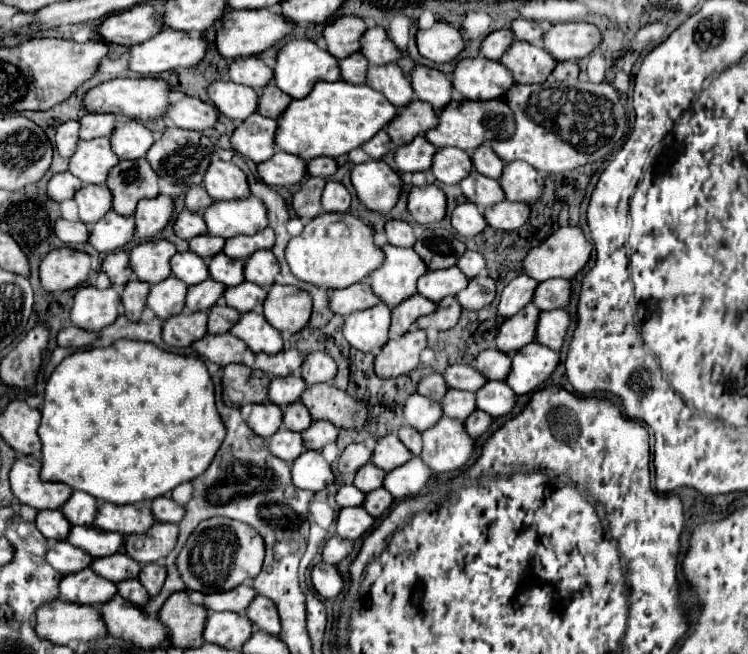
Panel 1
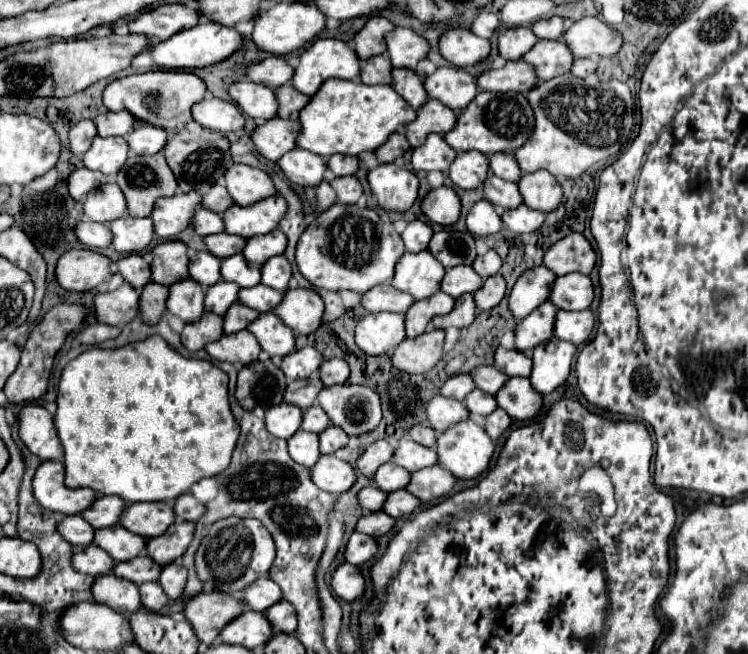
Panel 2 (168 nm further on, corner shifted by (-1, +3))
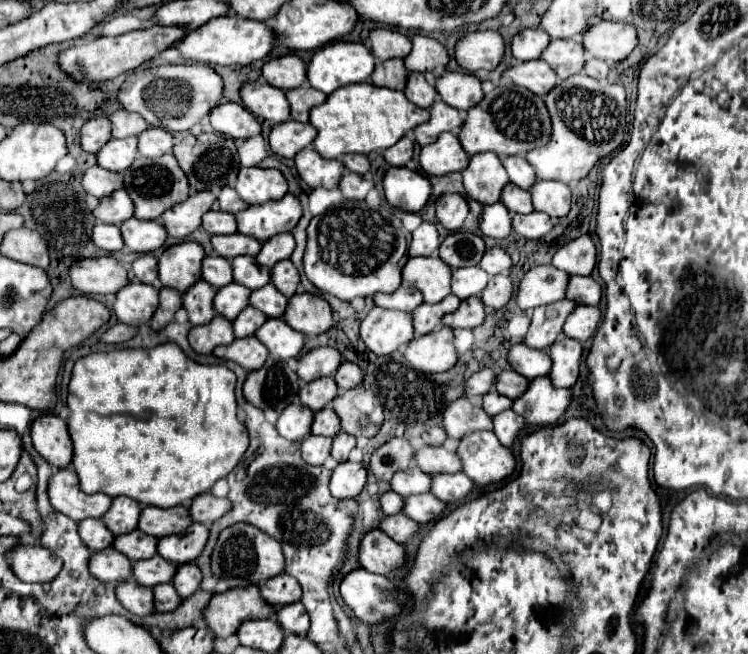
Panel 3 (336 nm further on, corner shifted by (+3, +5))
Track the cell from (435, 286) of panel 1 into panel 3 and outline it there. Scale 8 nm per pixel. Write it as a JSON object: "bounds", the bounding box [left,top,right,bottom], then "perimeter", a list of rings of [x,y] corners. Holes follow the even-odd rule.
{"bounds":[451,267,489,299],"perimeter":[[[459,267],[453,269],[451,277],[451,291],[459,299],[467,299],[471,295],[481,295],[481,291],[487,287],[489,275],[479,267]]]}

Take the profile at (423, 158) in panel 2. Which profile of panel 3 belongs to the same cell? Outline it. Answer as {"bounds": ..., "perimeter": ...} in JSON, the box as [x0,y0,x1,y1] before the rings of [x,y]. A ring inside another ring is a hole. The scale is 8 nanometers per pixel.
{"bounds":[419,133,469,175],"perimeter":[[[441,133],[435,143],[425,145],[419,153],[419,165],[427,175],[445,175],[461,171],[469,163],[469,155],[459,147],[453,133]]]}

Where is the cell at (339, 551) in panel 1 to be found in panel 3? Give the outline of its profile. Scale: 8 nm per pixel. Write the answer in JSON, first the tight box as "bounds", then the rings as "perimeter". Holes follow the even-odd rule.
{"bounds":[359,529,405,575],"perimeter":[[[373,529],[365,533],[359,545],[359,563],[363,569],[379,575],[387,575],[391,569],[401,567],[405,551],[399,543],[387,537],[383,531]]]}

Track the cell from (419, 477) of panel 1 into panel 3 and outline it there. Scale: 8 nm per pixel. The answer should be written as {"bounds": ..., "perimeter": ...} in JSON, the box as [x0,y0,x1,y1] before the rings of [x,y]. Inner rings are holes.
{"bounds":[429,471,475,503],"perimeter":[[[461,471],[459,473],[441,473],[441,475],[431,475],[429,493],[433,493],[437,499],[441,499],[445,503],[459,503],[471,493],[473,487],[475,487],[475,483]]]}

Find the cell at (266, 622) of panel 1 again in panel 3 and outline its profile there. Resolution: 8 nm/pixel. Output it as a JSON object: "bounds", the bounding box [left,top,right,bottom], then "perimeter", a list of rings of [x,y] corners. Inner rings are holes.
{"bounds":[277,601,309,635],"perimeter":[[[301,601],[279,607],[277,609],[277,623],[281,625],[281,629],[285,633],[295,633],[295,635],[305,635],[305,631],[309,629],[307,611],[301,605]]]}

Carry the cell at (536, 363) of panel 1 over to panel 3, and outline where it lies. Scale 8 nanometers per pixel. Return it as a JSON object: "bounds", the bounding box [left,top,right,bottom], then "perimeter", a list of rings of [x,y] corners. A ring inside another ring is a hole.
{"bounds":[549,335,583,387],"perimeter":[[[561,335],[551,347],[549,347],[549,357],[551,357],[551,371],[549,379],[553,387],[571,387],[577,379],[579,373],[579,361],[581,361],[583,345],[575,339],[569,339]]]}

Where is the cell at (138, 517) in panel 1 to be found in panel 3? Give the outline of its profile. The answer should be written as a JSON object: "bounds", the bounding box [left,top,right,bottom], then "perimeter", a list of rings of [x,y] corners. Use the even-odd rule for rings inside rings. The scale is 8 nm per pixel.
{"bounds":[139,505,191,537],"perimeter":[[[185,505],[179,507],[145,507],[139,515],[139,529],[153,537],[165,537],[173,533],[183,533],[191,523],[189,511]]]}

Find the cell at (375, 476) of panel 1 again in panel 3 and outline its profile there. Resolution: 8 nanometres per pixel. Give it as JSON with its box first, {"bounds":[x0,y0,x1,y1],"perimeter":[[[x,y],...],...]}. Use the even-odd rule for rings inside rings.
{"bounds":[391,467,431,497],"perimeter":[[[407,467],[403,471],[397,471],[391,477],[391,489],[399,493],[401,497],[405,495],[417,495],[417,493],[427,493],[431,483],[431,475],[419,471],[417,467]]]}

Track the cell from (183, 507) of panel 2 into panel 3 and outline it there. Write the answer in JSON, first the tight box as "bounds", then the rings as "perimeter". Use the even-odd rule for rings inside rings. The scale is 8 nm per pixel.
{"bounds":[189,493,231,523],"perimeter":[[[203,493],[191,501],[189,515],[193,521],[213,523],[223,513],[227,513],[227,507],[231,507],[231,503],[227,503],[227,499],[219,499],[219,497],[213,497],[211,493]]]}

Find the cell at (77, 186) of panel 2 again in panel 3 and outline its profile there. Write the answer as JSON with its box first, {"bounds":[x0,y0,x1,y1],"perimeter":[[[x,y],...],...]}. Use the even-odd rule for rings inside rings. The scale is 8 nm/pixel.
{"bounds":[81,165,123,199],"perimeter":[[[95,165],[95,167],[89,167],[83,173],[81,185],[83,185],[85,193],[101,199],[103,195],[111,195],[111,191],[123,187],[123,175],[121,173],[111,173],[107,169],[101,169],[101,167]]]}

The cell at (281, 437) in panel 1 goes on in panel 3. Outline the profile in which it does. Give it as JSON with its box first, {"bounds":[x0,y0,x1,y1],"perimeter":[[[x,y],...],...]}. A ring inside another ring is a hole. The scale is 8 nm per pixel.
{"bounds":[301,435,331,465],"perimeter":[[[307,435],[301,441],[301,457],[309,465],[323,465],[331,451],[331,437],[315,437]]]}

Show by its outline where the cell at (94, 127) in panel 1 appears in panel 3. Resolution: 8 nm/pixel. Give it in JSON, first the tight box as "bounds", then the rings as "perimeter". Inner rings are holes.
{"bounds":[107,111,147,139],"perimeter":[[[115,111],[107,115],[109,123],[111,123],[111,137],[115,139],[123,139],[123,137],[131,137],[131,135],[139,135],[141,131],[147,129],[147,123],[141,115],[129,113],[129,111]]]}

